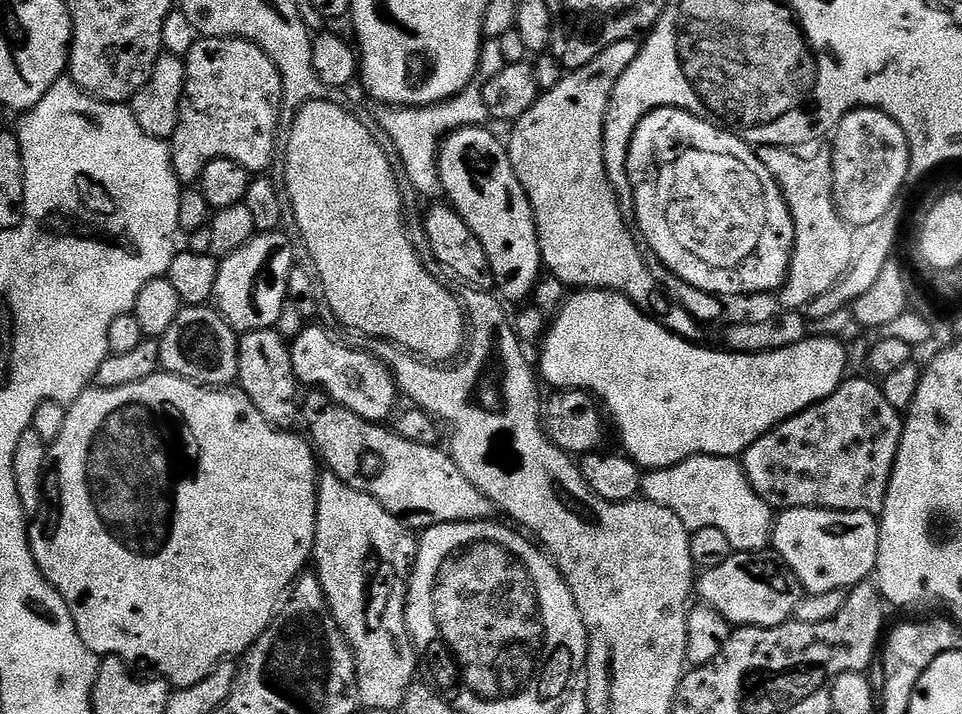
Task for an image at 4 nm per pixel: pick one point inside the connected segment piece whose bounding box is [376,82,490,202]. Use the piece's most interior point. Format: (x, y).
(416, 134)

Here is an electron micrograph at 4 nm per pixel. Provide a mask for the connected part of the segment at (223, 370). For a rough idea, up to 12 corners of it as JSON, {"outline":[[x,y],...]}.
{"outline":[[181,307],[159,341],[163,371],[237,383],[238,333],[211,307]]}

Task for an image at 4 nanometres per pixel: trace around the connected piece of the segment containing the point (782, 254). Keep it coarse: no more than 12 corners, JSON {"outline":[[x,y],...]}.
{"outline":[[682,108],[632,135],[635,227],[714,296],[775,293],[794,222],[753,145]]}

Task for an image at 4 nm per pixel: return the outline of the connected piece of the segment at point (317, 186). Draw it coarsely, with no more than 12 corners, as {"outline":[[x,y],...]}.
{"outline":[[295,109],[283,187],[329,310],[428,362],[466,313],[354,113]]}

